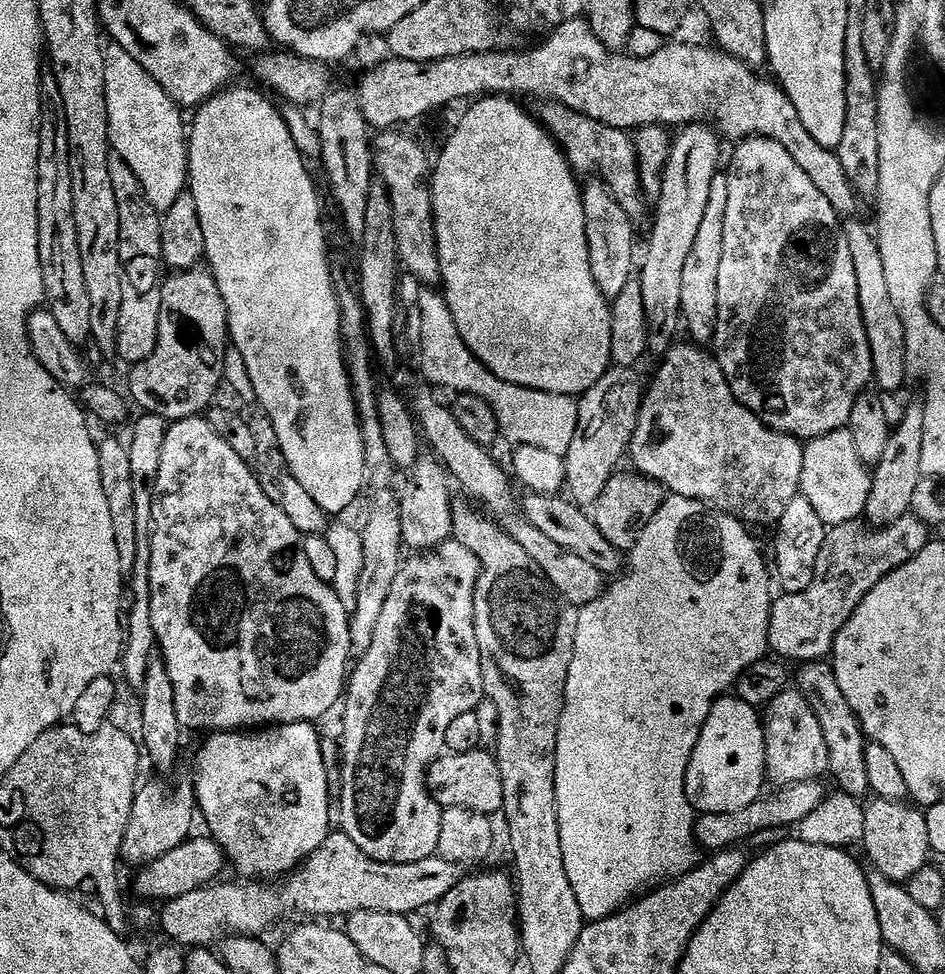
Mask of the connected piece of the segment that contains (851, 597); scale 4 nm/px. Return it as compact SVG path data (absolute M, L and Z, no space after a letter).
M911 514L883 526L869 526L860 520L831 525L824 533L822 550L818 553L814 582L798 594L784 594L781 600L780 597L773 599L768 627L769 649L790 662L823 661L831 657L833 642L854 610L858 610L862 598L866 598L882 578L910 562L910 558L917 556L929 542L928 525Z

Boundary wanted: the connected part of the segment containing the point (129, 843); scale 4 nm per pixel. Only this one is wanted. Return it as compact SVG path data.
M148 780L145 784L143 781L136 789L134 806L130 806L130 822L126 822L126 834L122 837L121 861L139 870L162 858L162 854L170 854L174 846L182 846L193 835L195 820L198 820L198 805L196 789L191 783L172 789L160 780Z

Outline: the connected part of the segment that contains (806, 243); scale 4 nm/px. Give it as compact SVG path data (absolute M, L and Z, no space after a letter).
M750 136L735 145L736 153L732 156L732 165L726 168L728 185L726 186L726 226L722 230L722 263L718 269L718 318L716 319L716 335L714 337L714 355L716 361L722 366L722 374L726 374L726 382L730 386L730 390L734 394L734 398L738 398L738 402L742 402L742 406L746 406L755 416L760 419L763 424L768 424L775 432L781 432L787 436L795 436L801 442L807 442L825 436L831 432L836 432L839 428L848 428L851 422L851 411L854 410L854 404L858 401L866 389L873 383L872 374L872 358L870 356L870 342L866 336L866 326L862 318L862 306L858 300L858 278L854 275L854 258L850 258L850 245L846 243L846 234L842 223L841 213L834 210L834 206L830 206L830 202L826 202L826 198L822 198L822 190L818 190L818 186L814 186L814 182L810 182L810 177L802 170L802 166L798 166L798 162L794 162L794 158L786 149L778 142L768 140L765 136Z

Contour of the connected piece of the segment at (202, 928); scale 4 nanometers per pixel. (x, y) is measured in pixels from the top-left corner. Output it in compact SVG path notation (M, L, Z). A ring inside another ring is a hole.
M342 830L329 831L328 836L310 854L307 860L296 869L295 872L283 877L279 882L240 882L244 884L220 884L213 882L206 888L190 890L190 894L182 894L182 898L174 898L163 905L164 908L158 912L158 924L169 936L173 945L185 950L202 948L215 945L229 936L254 936L263 937L264 931L271 924L279 922L283 916L291 912L305 912L308 918L328 918L324 916L340 916L346 918L351 912L358 910L382 910L390 914L408 916L412 912L420 912L423 908L431 909L458 882L464 879L465 869L454 862L446 862L446 858L435 855L430 858L422 858L422 862L406 862L405 864L391 864L390 862L378 862L370 858L358 845L354 838L350 838Z

